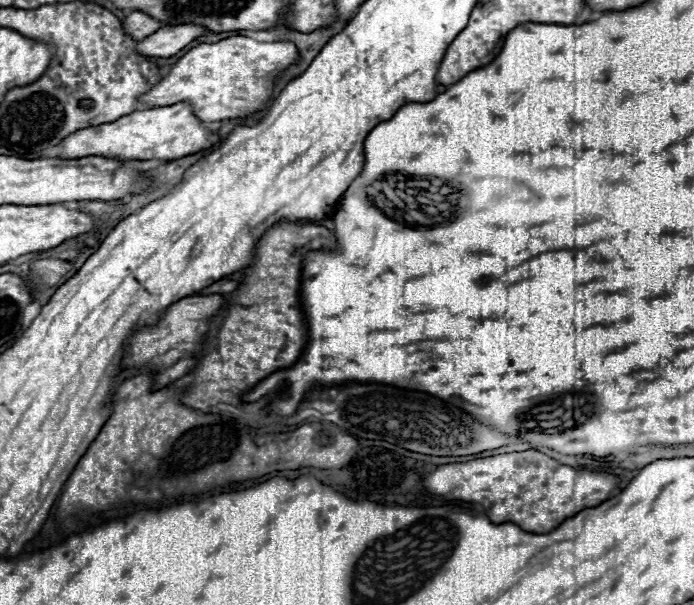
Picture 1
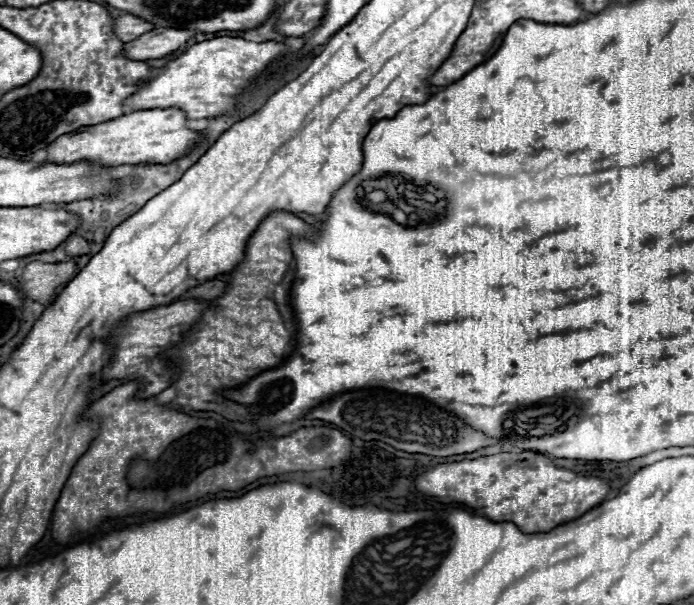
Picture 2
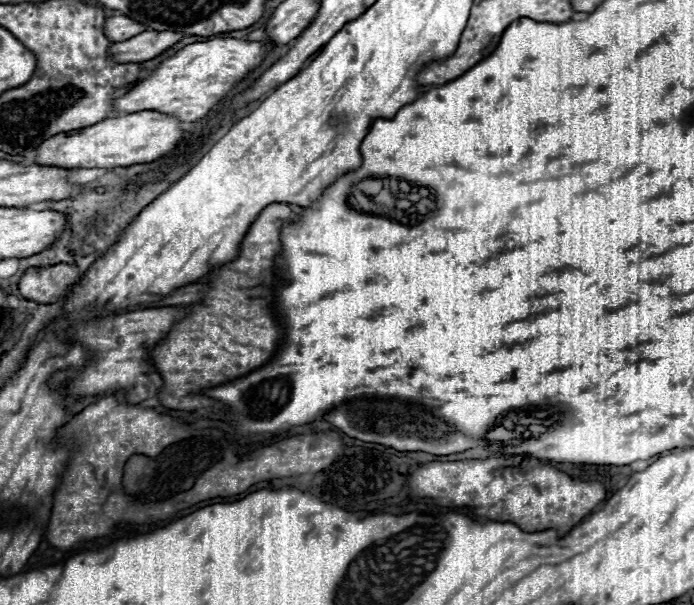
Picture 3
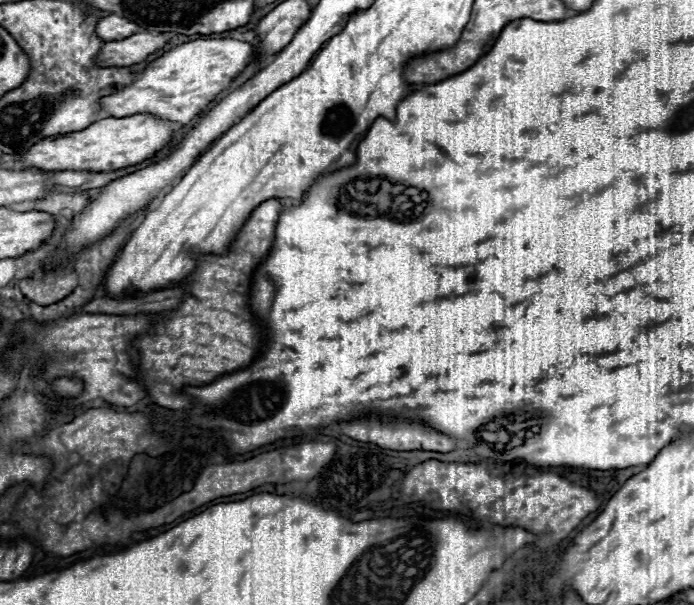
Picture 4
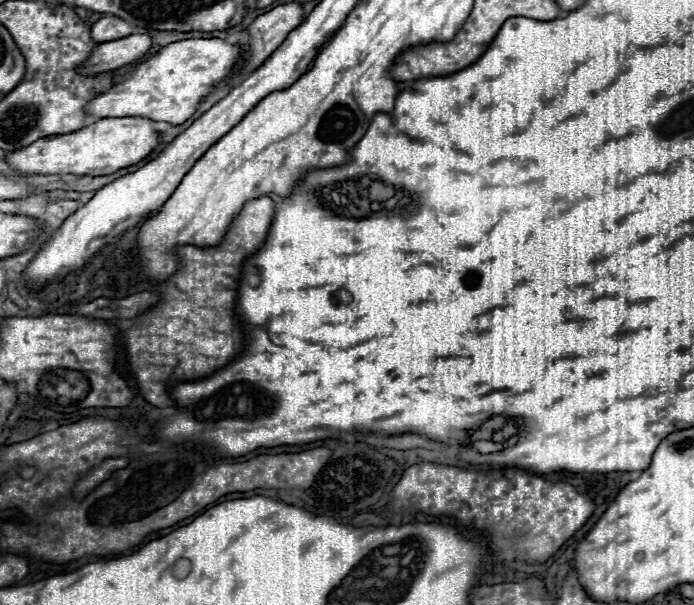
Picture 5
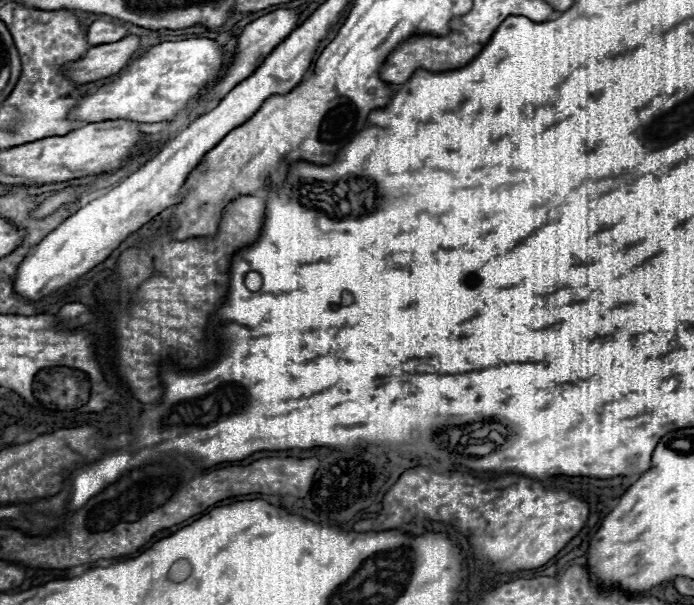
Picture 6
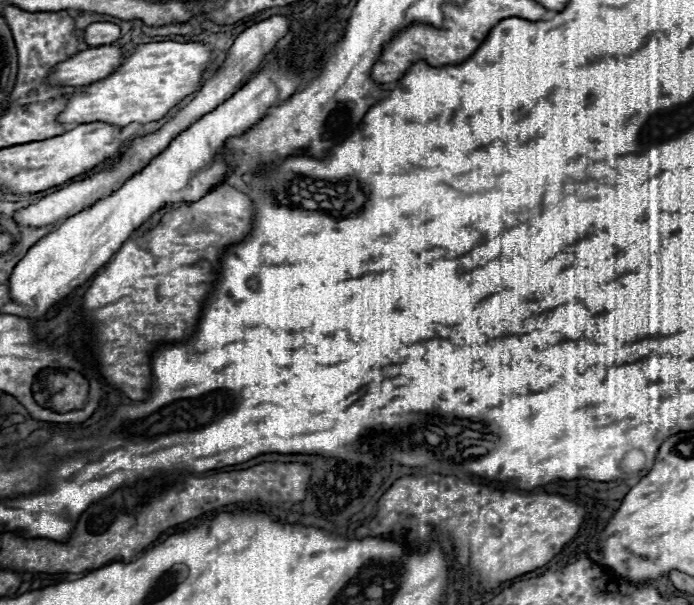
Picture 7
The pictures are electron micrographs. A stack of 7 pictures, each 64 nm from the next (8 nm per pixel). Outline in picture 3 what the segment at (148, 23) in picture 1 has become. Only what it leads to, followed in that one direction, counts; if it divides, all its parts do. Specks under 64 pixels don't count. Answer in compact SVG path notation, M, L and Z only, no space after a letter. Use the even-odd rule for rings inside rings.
M110 16L110 18L106 18L102 30L112 42L122 42L122 40L128 40L128 38L144 32L146 26L140 22L134 22L128 16Z

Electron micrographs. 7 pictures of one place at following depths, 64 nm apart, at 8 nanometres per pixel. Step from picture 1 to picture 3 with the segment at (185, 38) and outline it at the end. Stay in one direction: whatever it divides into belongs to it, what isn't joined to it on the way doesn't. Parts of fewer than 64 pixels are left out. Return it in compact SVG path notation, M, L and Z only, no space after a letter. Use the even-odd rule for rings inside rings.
M146 30L142 34L132 36L130 40L124 42L114 42L108 48L108 54L114 62L144 62L150 60L164 50L168 50L172 44L176 44L182 38L178 32L156 32L156 30Z

